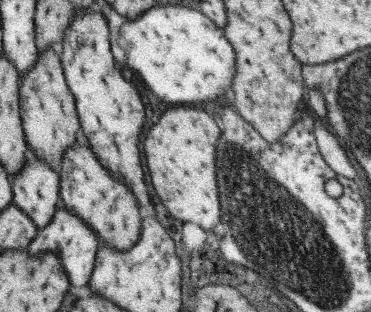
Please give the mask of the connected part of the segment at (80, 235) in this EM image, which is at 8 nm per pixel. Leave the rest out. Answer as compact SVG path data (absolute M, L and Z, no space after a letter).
M58 202L53 219L43 229L39 230L27 248L29 255L40 255L44 251L56 251L70 285L83 287L83 285L88 285L90 282L100 245L98 235L78 215L70 213L68 209L62 207L60 202Z

